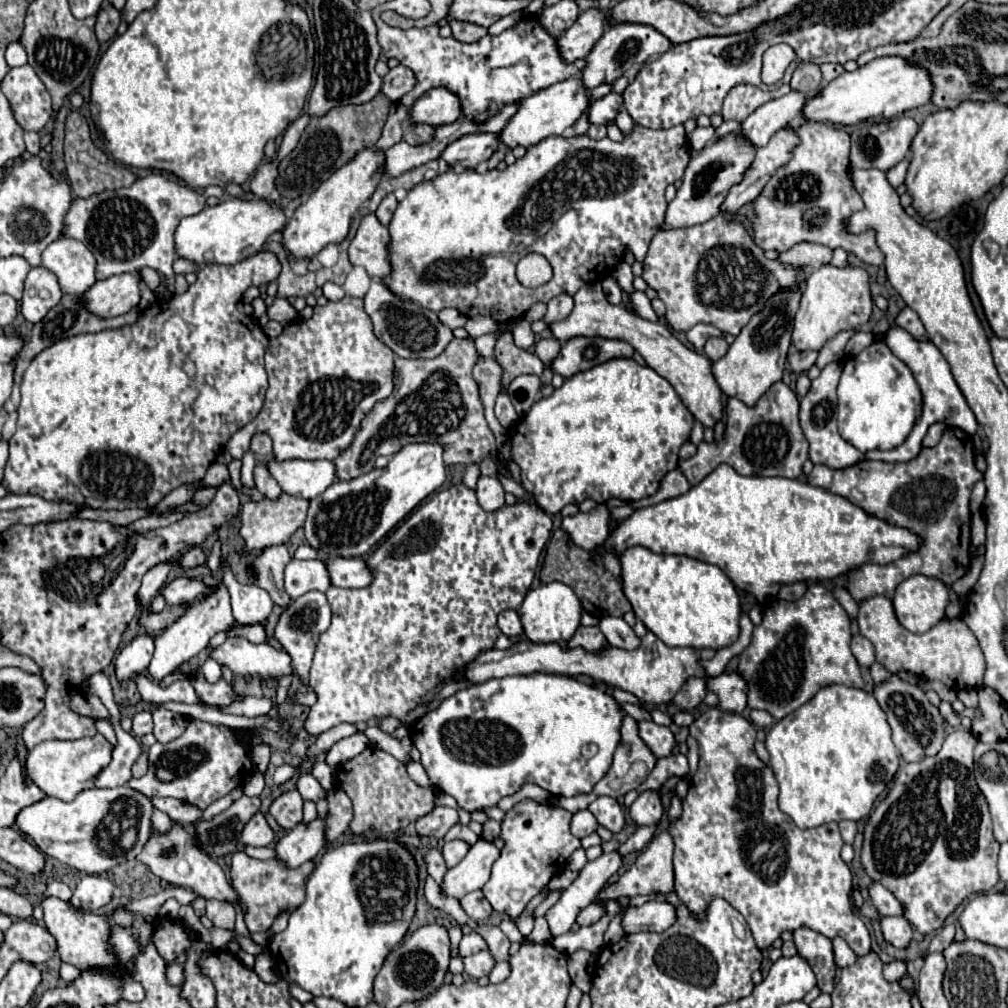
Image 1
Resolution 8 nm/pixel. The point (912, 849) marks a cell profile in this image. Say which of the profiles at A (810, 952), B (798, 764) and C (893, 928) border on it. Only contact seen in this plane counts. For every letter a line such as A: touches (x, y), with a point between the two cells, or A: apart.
A: apart
B: touches (874, 805)
C: touches (907, 920)

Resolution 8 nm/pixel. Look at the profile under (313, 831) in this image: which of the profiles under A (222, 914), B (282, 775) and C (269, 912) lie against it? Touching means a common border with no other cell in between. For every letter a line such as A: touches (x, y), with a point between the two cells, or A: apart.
A: apart
B: apart
C: touches (291, 866)

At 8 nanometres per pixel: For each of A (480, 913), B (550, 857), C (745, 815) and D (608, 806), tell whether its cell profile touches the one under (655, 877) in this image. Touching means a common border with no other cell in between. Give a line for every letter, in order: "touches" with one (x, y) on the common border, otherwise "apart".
A: apart
B: apart
C: touches (673, 856)
D: apart

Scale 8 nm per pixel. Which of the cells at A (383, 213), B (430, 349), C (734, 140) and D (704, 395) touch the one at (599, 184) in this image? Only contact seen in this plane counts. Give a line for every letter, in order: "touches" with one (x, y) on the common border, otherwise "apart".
A: touches (394, 213)
B: touches (409, 300)
C: touches (686, 165)
D: touches (585, 284)

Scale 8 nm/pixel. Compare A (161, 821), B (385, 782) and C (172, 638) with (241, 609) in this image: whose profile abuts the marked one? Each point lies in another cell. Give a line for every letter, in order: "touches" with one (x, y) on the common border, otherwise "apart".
A: apart
B: apart
C: touches (229, 600)

